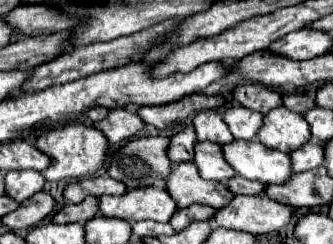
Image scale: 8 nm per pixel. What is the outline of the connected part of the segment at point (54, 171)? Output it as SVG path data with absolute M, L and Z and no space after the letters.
M71 123L71 125L61 125L55 127L51 131L47 131L45 135L41 135L37 139L37 149L47 153L51 157L51 167L43 171L43 177L47 181L75 181L81 177L93 177L105 163L105 157L109 153L109 141L107 137L91 127L91 125L83 125L83 123Z

